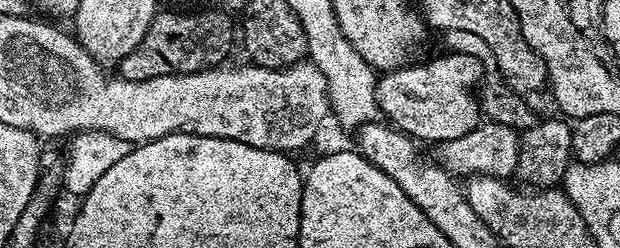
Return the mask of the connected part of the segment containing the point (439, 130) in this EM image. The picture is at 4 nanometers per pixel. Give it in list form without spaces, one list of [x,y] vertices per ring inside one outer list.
[[[465,52],[442,54],[415,67],[406,65],[384,72],[376,80],[380,114],[396,129],[421,143],[455,140],[481,123],[479,102],[474,93],[483,79],[485,66]]]

